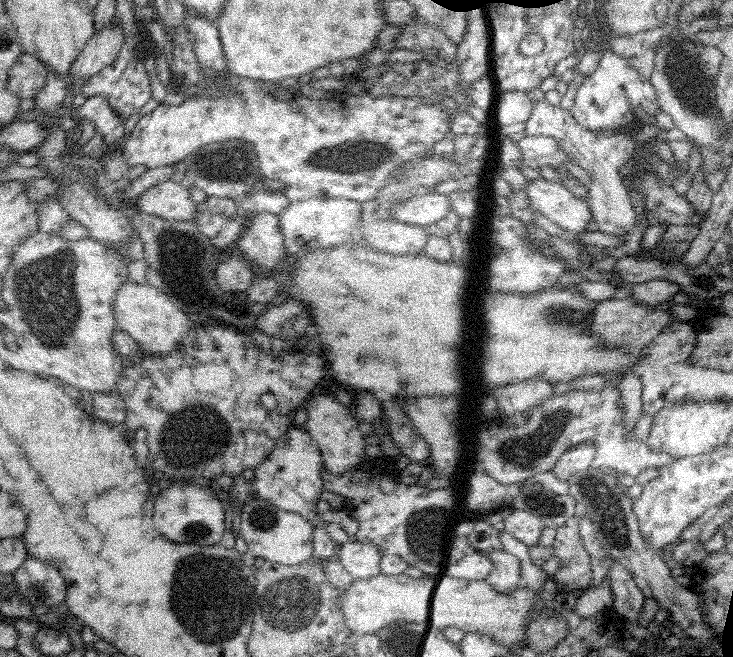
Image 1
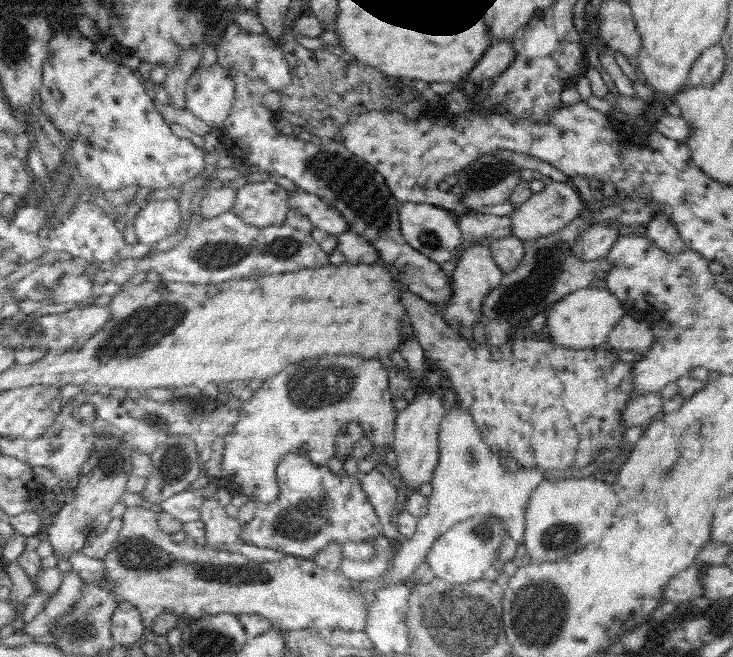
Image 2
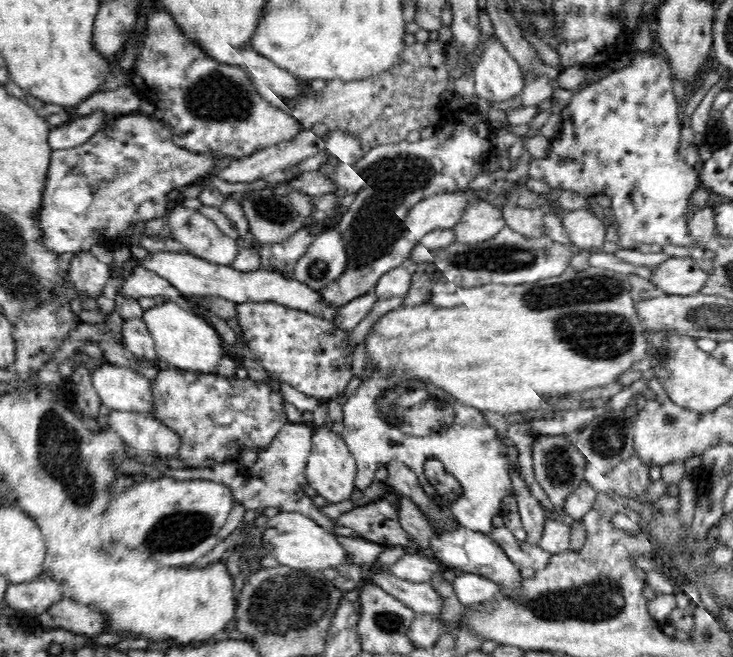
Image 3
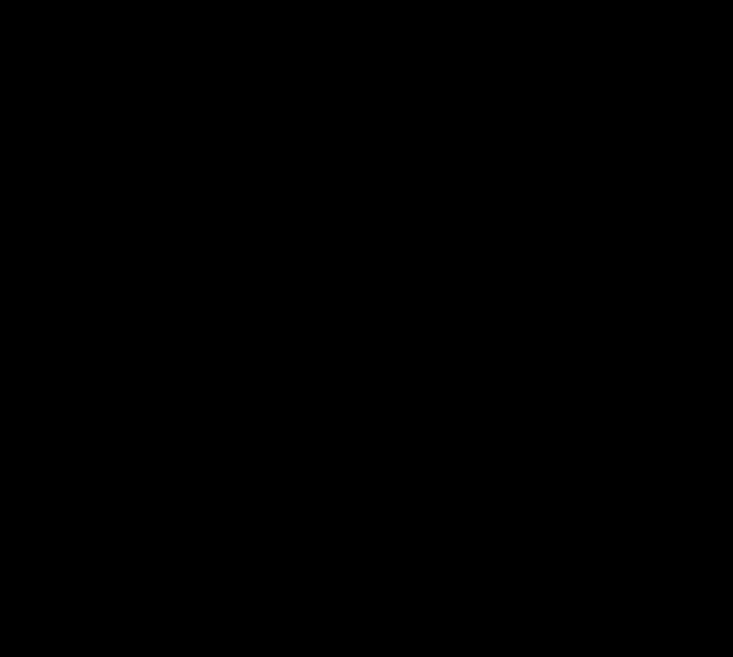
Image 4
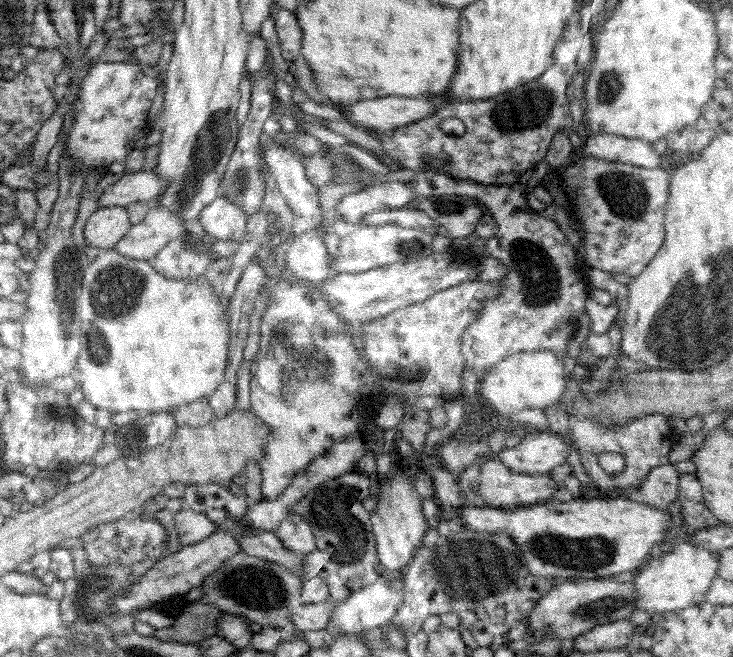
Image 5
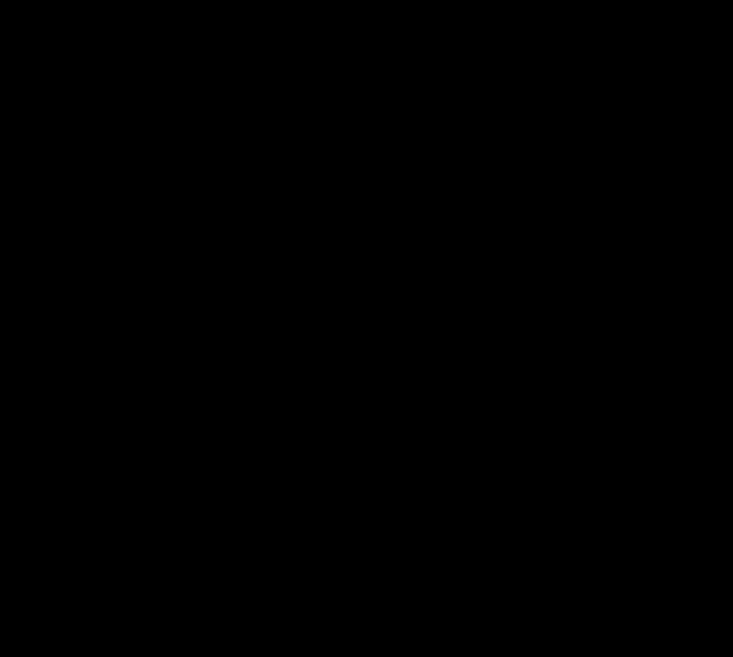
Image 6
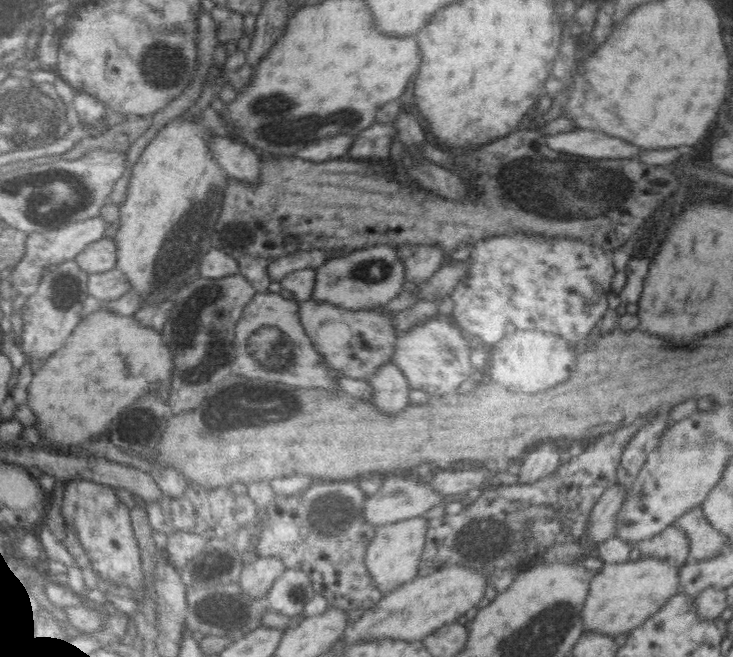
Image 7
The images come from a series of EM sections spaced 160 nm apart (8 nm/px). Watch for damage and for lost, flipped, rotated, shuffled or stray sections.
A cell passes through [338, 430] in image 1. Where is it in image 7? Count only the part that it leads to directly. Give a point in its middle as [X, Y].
[394, 555]

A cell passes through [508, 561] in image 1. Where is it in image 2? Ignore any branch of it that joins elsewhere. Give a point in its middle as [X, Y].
[222, 531]

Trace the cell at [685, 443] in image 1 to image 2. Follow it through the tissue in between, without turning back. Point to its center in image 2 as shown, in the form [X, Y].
[24, 413]

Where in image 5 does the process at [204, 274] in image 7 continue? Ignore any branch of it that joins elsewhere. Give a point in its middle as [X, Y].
[220, 219]

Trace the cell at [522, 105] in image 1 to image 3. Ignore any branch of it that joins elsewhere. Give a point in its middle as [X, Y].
[499, 77]

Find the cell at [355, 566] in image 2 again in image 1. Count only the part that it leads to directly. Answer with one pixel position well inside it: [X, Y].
[362, 560]

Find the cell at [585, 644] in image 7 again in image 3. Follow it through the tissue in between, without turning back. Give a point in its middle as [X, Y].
[68, 614]

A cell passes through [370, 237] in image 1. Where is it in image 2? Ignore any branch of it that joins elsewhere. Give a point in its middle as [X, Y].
[354, 249]

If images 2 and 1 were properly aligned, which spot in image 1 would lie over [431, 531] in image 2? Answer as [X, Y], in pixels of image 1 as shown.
[320, 529]

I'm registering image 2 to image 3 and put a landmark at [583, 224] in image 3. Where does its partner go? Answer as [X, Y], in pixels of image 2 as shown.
[143, 225]

